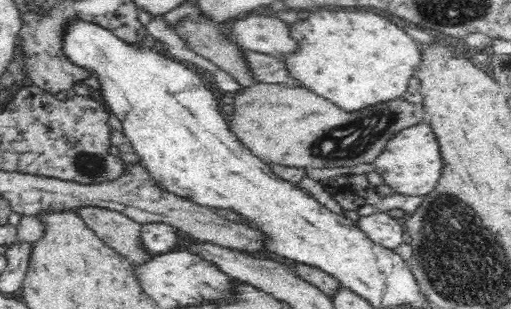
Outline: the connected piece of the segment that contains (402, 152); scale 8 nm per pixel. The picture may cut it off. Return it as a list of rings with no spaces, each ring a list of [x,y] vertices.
[[[425,121],[397,133],[385,145],[381,155],[372,162],[372,166],[383,177],[384,183],[389,184],[396,192],[422,197],[434,191],[443,173],[444,161],[432,125]]]

